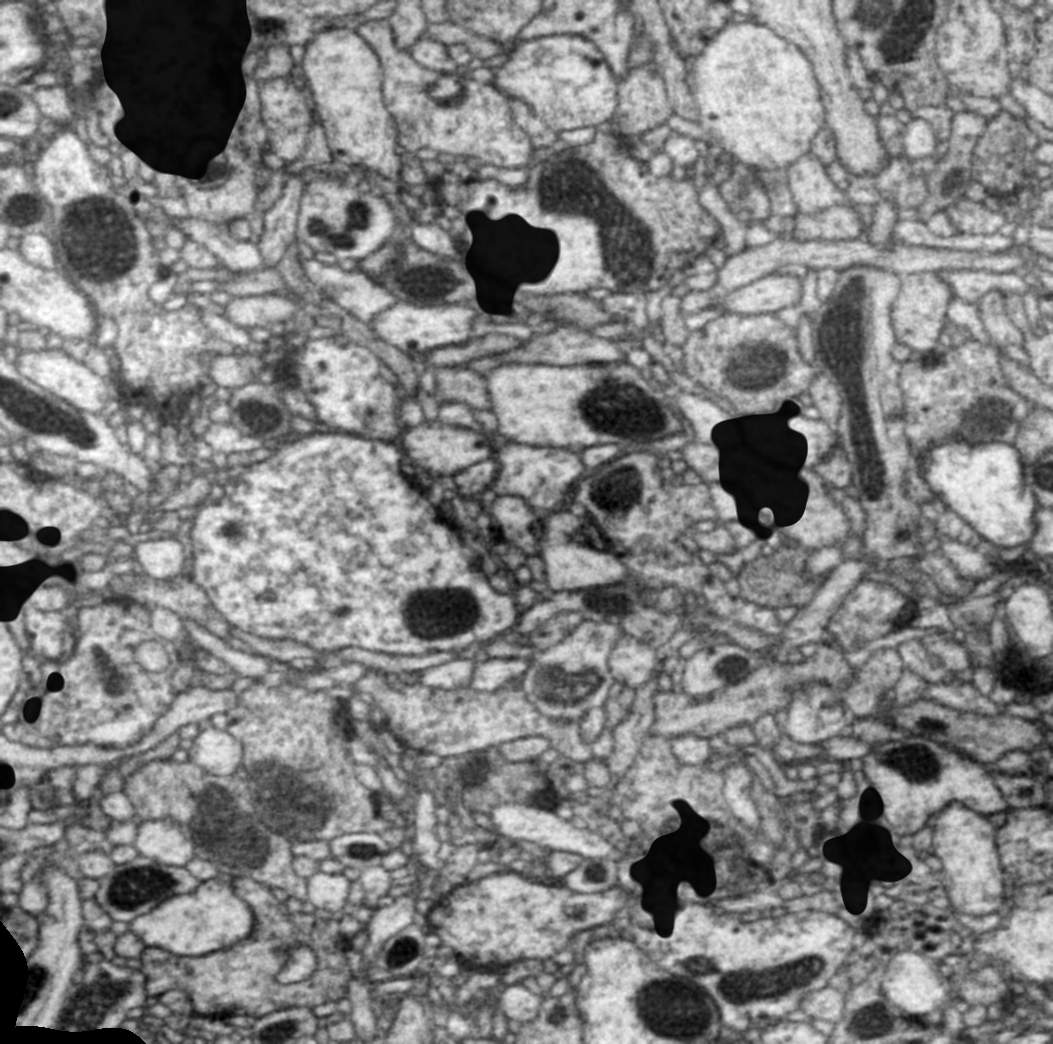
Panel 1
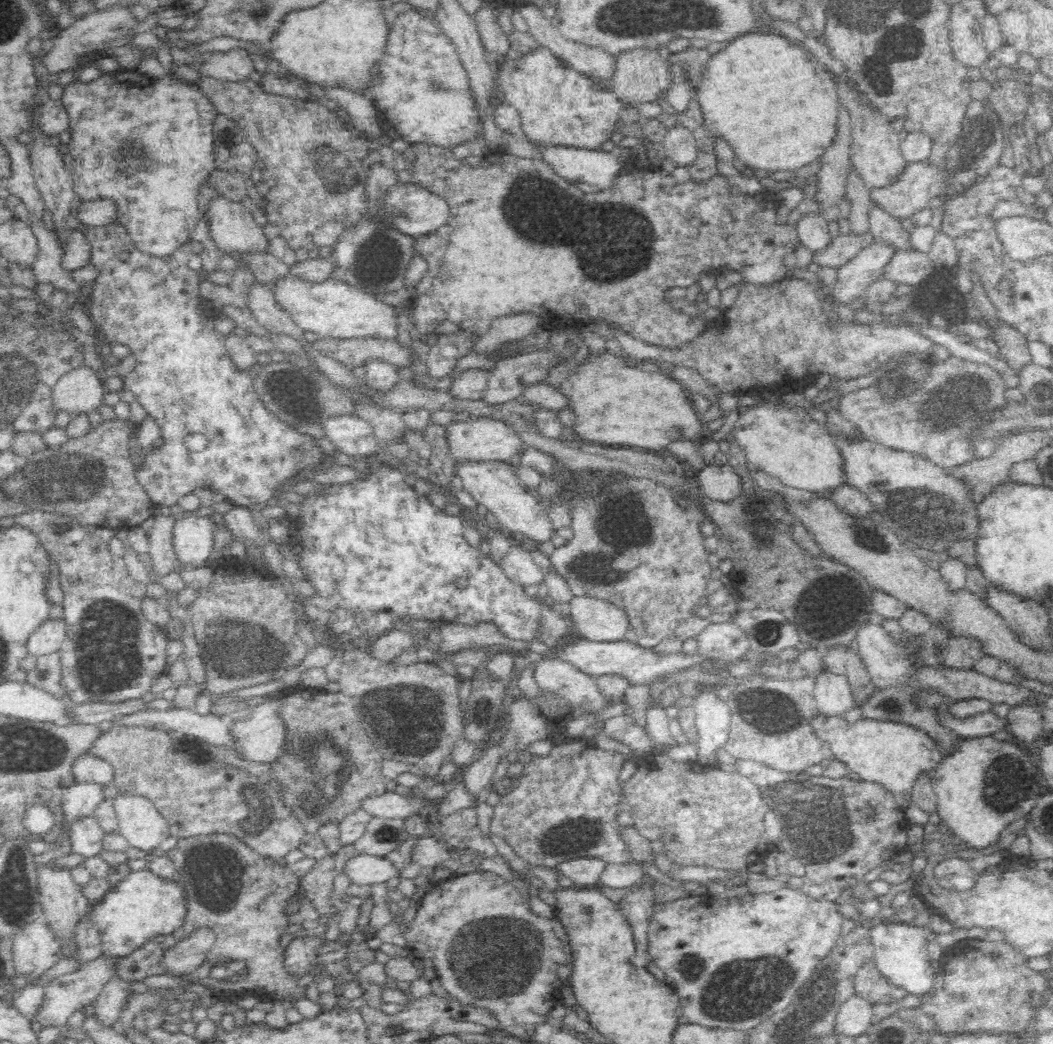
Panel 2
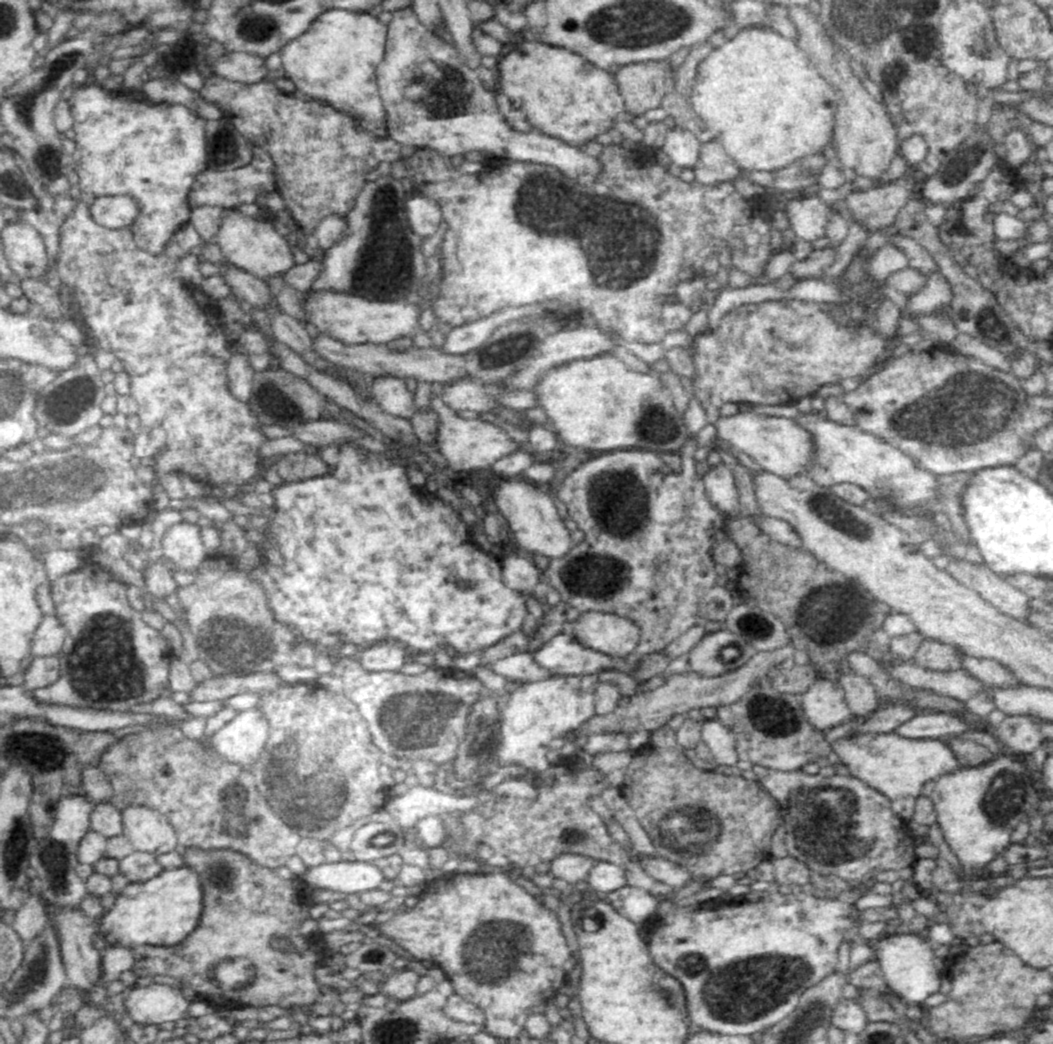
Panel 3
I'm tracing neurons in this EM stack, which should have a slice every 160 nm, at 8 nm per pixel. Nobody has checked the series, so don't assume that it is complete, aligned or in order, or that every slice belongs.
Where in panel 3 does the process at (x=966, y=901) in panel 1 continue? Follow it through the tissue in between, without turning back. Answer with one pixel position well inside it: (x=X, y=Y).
(x=977, y=808)

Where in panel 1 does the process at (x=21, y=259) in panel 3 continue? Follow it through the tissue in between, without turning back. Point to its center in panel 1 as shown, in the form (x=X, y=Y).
(x=38, y=249)

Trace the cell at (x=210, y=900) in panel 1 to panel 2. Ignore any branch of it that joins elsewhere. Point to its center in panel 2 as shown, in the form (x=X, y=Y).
(x=144, y=906)

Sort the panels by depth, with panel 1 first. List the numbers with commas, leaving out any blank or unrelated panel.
1, 3, 2

